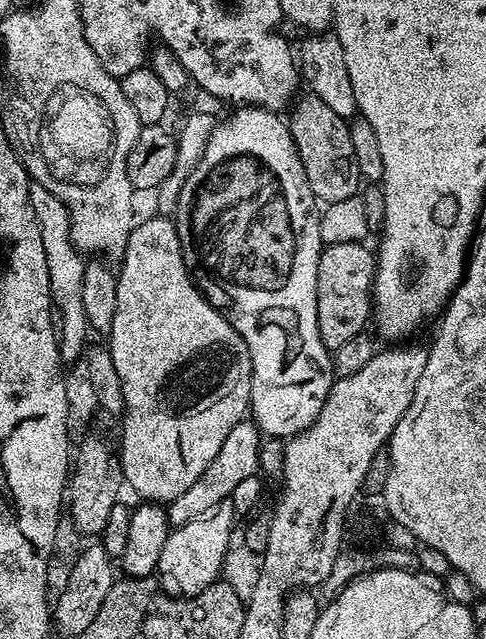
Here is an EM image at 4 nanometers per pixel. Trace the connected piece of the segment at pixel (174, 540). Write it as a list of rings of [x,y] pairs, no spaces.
[[[223,510],[173,527],[162,546],[157,562],[157,577],[172,597],[190,598],[213,585],[223,571],[223,560],[232,543],[232,518]]]

